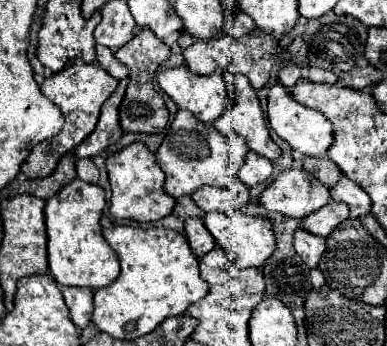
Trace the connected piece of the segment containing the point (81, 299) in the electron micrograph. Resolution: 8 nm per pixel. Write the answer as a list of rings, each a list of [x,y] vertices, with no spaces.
[[[72,180],[70,184],[62,186],[62,190],[58,190],[50,200],[46,200],[44,206],[44,216],[46,216],[46,234],[48,234],[48,266],[50,272],[54,276],[54,280],[66,288],[62,288],[64,294],[64,302],[70,310],[70,318],[78,328],[88,326],[90,318],[92,318],[92,296],[94,290],[108,286],[120,272],[120,262],[116,252],[110,248],[110,244],[104,240],[102,236],[102,226],[100,226],[100,218],[102,218],[102,210],[106,206],[106,194],[104,188],[98,184],[88,184],[84,180]]]

